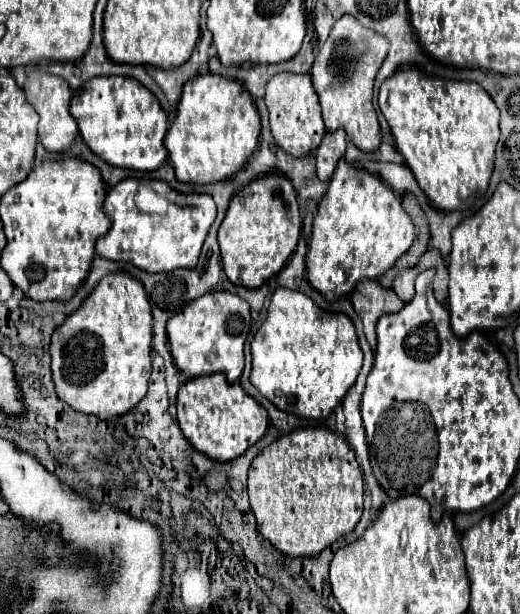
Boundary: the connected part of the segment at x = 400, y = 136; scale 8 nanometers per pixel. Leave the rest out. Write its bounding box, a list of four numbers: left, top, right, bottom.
[378,67,500,209]

